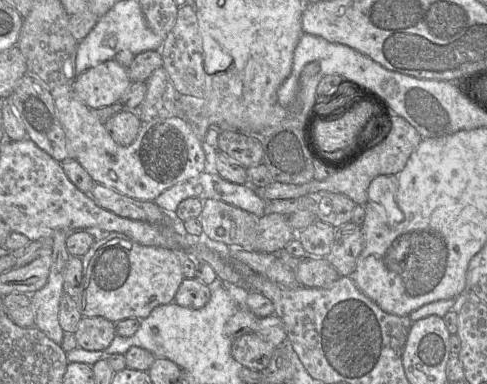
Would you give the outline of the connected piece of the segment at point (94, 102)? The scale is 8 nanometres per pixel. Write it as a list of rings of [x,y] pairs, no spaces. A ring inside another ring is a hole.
[[[113,58],[78,75],[73,92],[86,106],[97,109],[119,102],[131,83],[128,68]]]

